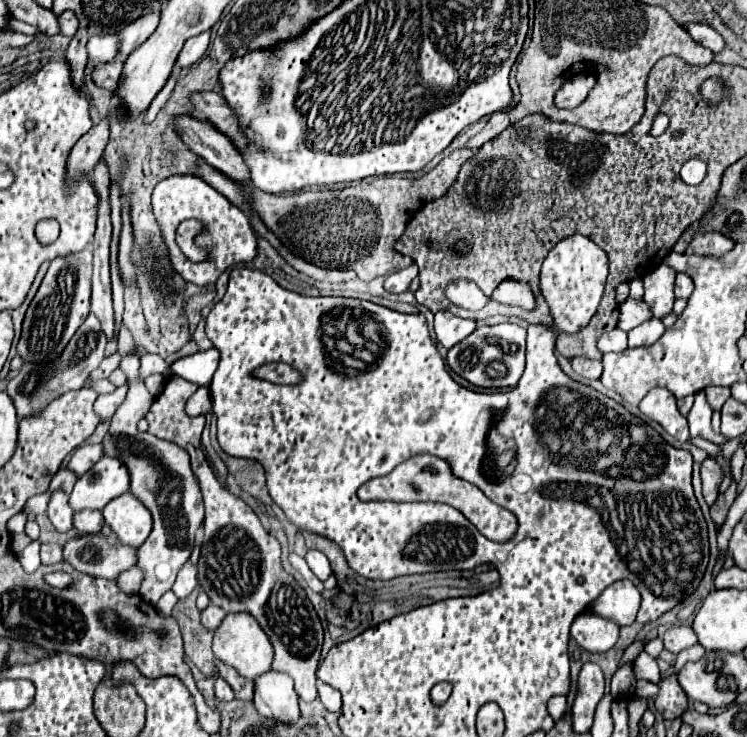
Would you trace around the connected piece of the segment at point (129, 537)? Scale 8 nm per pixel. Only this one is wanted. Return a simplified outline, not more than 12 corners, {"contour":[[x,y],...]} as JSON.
{"contour":[[131,492],[113,498],[103,518],[123,544],[139,548],[153,526]]}

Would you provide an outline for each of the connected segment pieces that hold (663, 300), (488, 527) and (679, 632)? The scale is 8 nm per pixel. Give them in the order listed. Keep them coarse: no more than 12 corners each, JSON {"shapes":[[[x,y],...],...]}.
{"shapes":[[[659,264],[645,278],[643,300],[657,318],[673,310],[675,270]],[[415,454],[359,488],[359,498],[445,502],[489,540],[517,520],[445,460]],[[673,626],[663,634],[665,650],[679,654],[697,644],[689,626]]]}

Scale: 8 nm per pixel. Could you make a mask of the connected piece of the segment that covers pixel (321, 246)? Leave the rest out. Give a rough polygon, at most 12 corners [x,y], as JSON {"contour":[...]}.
{"contour":[[471,150],[417,180],[265,194],[207,162],[203,180],[255,210],[299,258],[361,280],[413,264],[393,250]]}

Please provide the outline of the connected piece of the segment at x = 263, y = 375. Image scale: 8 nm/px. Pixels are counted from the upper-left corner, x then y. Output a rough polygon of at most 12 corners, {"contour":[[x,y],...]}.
{"contour":[[283,362],[263,364],[255,378],[299,384],[301,372]]}

